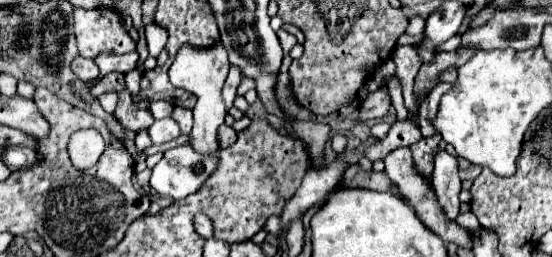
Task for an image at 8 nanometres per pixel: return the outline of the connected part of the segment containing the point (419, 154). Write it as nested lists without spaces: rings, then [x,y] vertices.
[[[436,132],[428,138],[422,138],[420,142],[416,142],[416,150],[414,152],[414,162],[416,162],[416,170],[420,174],[424,174],[426,178],[430,178],[432,168],[434,168],[434,154],[438,150],[438,144],[442,142],[442,136]]]

